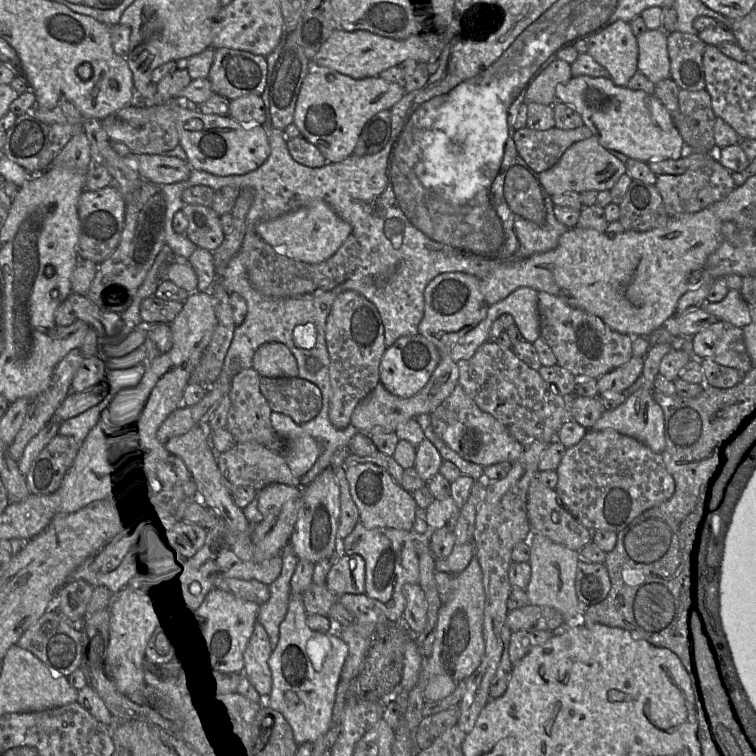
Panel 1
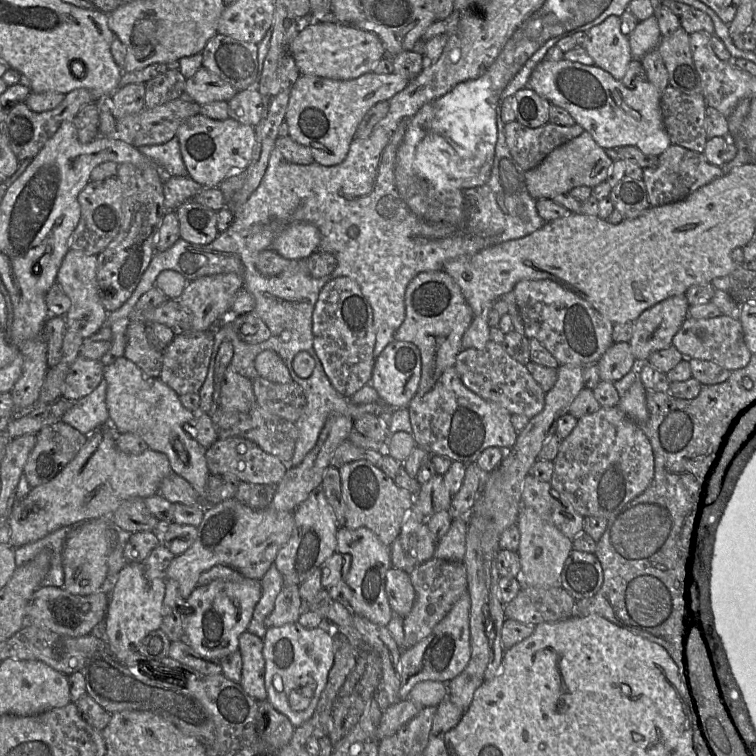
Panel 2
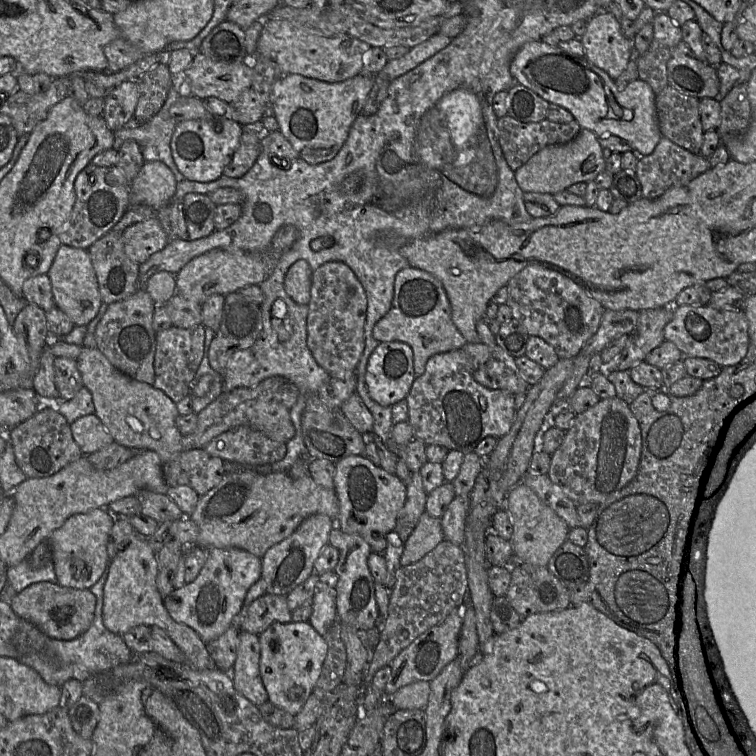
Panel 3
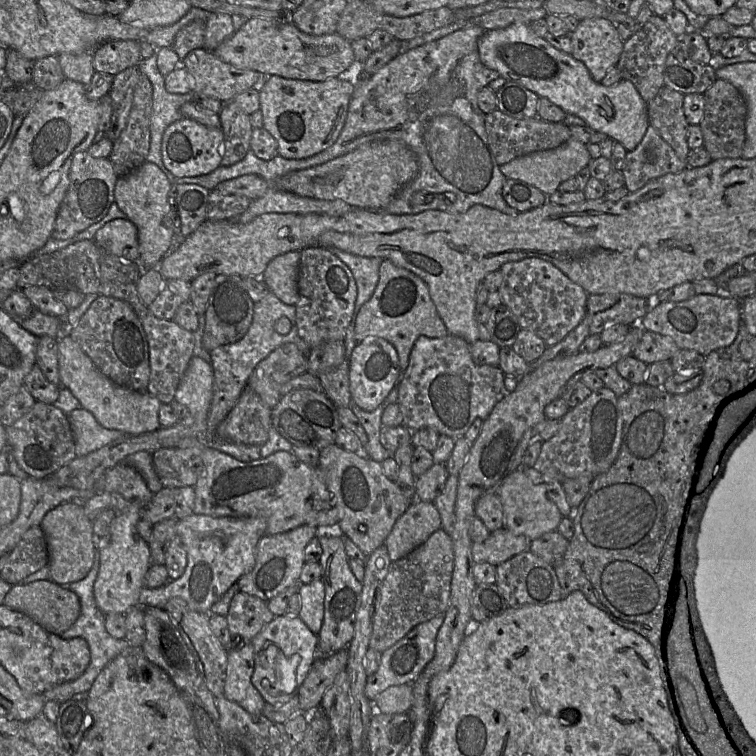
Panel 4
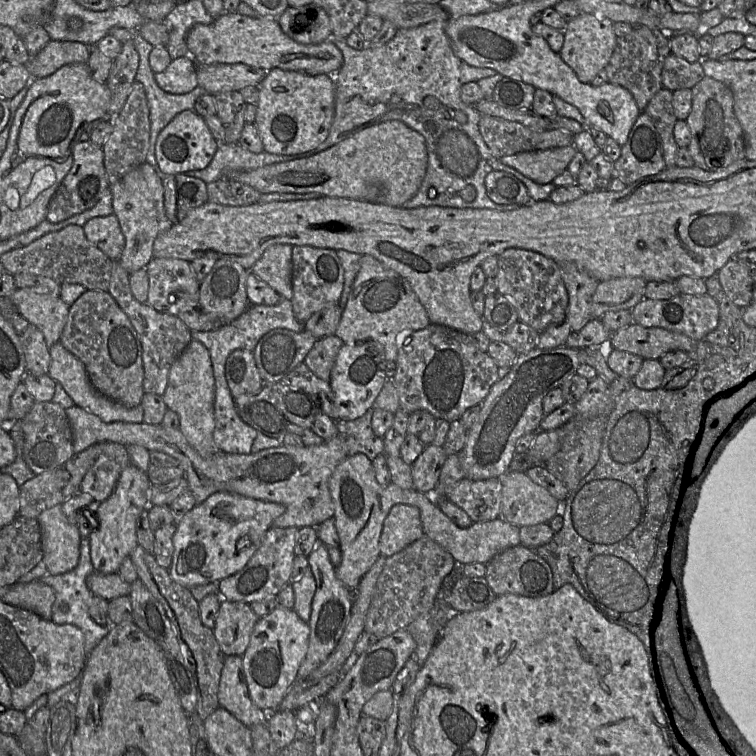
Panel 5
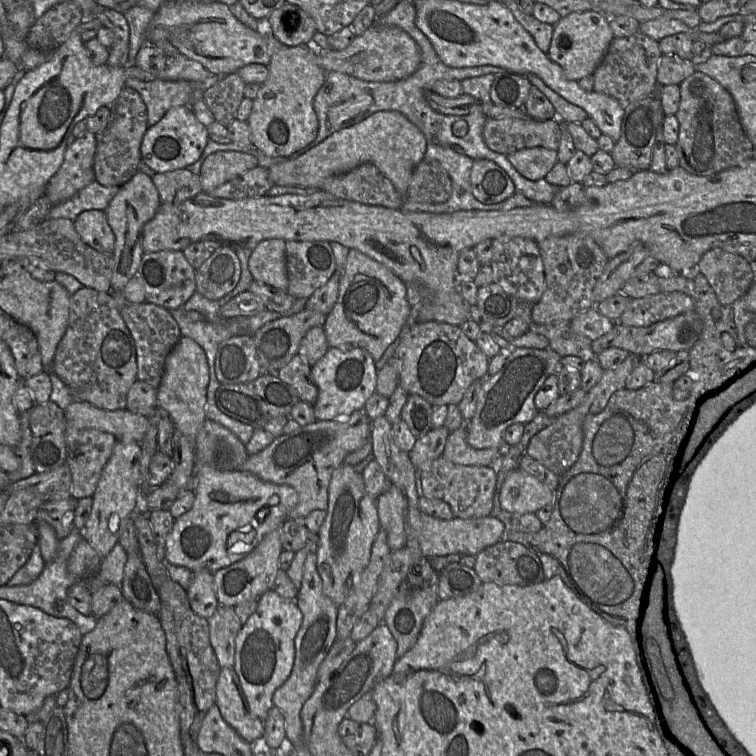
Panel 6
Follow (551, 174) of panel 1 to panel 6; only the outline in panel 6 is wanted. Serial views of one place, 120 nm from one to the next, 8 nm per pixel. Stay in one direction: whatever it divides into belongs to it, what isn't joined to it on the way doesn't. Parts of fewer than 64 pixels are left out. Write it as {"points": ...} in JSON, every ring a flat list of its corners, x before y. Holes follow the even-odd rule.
{"points":[[543,147,525,148,506,157,522,176,532,181,545,178,558,162,557,150]]}

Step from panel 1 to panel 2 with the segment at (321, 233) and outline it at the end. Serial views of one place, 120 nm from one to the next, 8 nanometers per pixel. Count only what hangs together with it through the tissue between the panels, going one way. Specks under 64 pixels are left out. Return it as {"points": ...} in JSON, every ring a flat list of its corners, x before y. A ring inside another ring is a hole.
{"points":[[295,222,283,229,271,248,286,259,303,259,318,251,321,234,310,222]]}

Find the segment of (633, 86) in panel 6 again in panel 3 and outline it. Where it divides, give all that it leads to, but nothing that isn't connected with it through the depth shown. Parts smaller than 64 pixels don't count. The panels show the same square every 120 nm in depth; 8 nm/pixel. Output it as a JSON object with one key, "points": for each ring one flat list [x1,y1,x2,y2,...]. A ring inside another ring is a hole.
{"points":[[656,12,653,19,653,40,649,49,635,56,639,79,647,82,659,94,667,85,667,64,671,53,682,41,682,31,666,12]]}

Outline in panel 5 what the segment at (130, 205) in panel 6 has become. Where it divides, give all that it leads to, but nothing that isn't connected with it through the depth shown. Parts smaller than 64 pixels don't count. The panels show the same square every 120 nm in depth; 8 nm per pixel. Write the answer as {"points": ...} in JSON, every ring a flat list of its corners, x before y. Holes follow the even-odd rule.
{"points":[[143,163,110,186,113,214,118,218,125,237,124,250,117,261,130,274,145,268,153,258,153,244,157,236,171,228,164,206,164,186,153,166]]}

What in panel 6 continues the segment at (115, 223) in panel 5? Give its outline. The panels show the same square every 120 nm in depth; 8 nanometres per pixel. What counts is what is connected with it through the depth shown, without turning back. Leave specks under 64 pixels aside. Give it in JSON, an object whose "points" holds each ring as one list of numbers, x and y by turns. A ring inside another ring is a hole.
{"points":[[83,211,73,220,73,223,84,243,101,253,111,254,113,252,115,235,104,211]]}

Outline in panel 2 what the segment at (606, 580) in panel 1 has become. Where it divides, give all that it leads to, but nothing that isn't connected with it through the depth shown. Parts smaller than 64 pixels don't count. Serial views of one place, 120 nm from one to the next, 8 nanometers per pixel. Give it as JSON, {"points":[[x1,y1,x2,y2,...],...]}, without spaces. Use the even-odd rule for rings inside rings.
{"points":[[573,549,562,572,561,586,575,601,594,596,603,584,603,569,593,553]]}

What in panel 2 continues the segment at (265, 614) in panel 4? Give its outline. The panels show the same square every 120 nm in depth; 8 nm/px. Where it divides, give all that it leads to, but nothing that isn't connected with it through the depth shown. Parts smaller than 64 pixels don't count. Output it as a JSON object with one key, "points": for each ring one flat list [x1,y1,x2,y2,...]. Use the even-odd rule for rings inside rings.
{"points":[[285,585,275,600,274,609,265,619,265,625,279,627,297,622,304,610,304,603,299,594,299,585]]}

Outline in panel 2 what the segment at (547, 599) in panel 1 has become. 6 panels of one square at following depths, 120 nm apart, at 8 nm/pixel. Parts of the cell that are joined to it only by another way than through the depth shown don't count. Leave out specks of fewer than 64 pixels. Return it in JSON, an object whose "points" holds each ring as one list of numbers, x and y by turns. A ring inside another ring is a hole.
{"points":[[521,506,517,527,520,532,518,556,521,570,517,577,522,586,562,587,561,572,564,563,573,550,572,540,558,528,542,519,532,508]]}

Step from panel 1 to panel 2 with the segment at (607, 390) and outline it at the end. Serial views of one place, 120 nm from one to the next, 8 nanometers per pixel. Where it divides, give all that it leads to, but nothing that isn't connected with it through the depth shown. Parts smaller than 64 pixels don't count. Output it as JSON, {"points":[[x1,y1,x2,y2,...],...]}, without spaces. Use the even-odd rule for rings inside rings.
{"points":[[615,342,599,359,600,381,615,382,630,372,636,363,629,342]]}

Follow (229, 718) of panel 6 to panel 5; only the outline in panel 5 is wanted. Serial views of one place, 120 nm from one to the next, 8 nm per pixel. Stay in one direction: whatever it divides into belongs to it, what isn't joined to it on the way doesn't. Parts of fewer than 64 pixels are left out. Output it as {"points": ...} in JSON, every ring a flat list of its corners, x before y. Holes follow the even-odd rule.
{"points":[[226,656,220,678,218,701,220,707,248,728,267,724,268,712,258,708,250,698,242,656]]}

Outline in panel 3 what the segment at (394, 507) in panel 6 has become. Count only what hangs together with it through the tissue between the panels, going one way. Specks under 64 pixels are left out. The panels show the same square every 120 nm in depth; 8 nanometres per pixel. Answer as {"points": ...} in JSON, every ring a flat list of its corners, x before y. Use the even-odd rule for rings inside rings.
{"points":[[425,511,404,544,404,550,400,558,400,567,418,562,443,539,441,520,430,516]]}

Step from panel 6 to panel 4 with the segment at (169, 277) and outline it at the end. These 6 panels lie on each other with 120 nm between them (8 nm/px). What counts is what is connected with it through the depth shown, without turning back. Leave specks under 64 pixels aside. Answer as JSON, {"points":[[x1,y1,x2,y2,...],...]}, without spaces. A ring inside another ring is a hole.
{"points":[[166,279,158,296,148,309,159,319,173,320,179,306,190,299,191,282]]}

